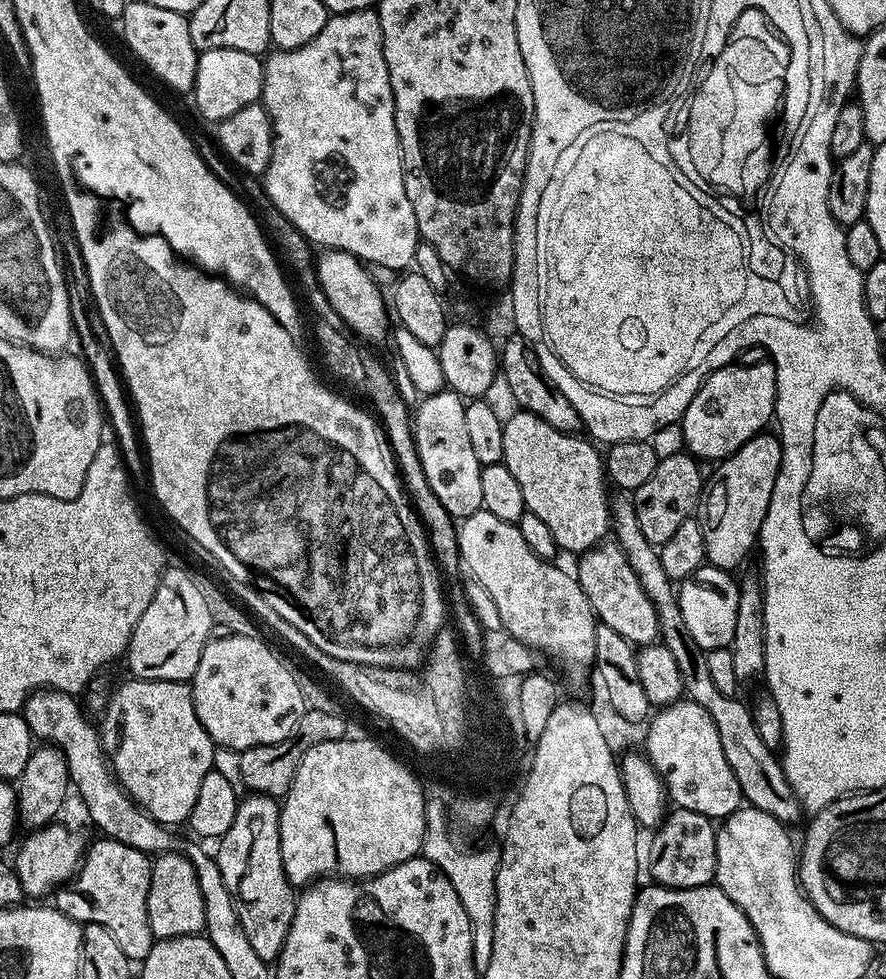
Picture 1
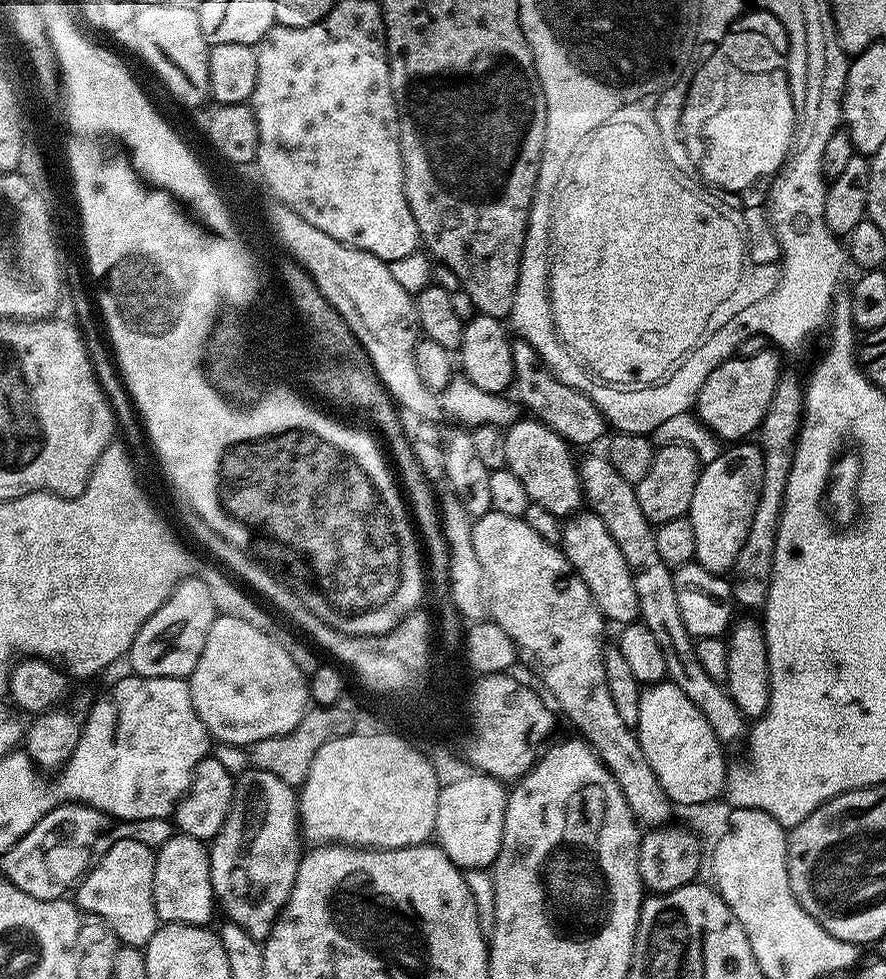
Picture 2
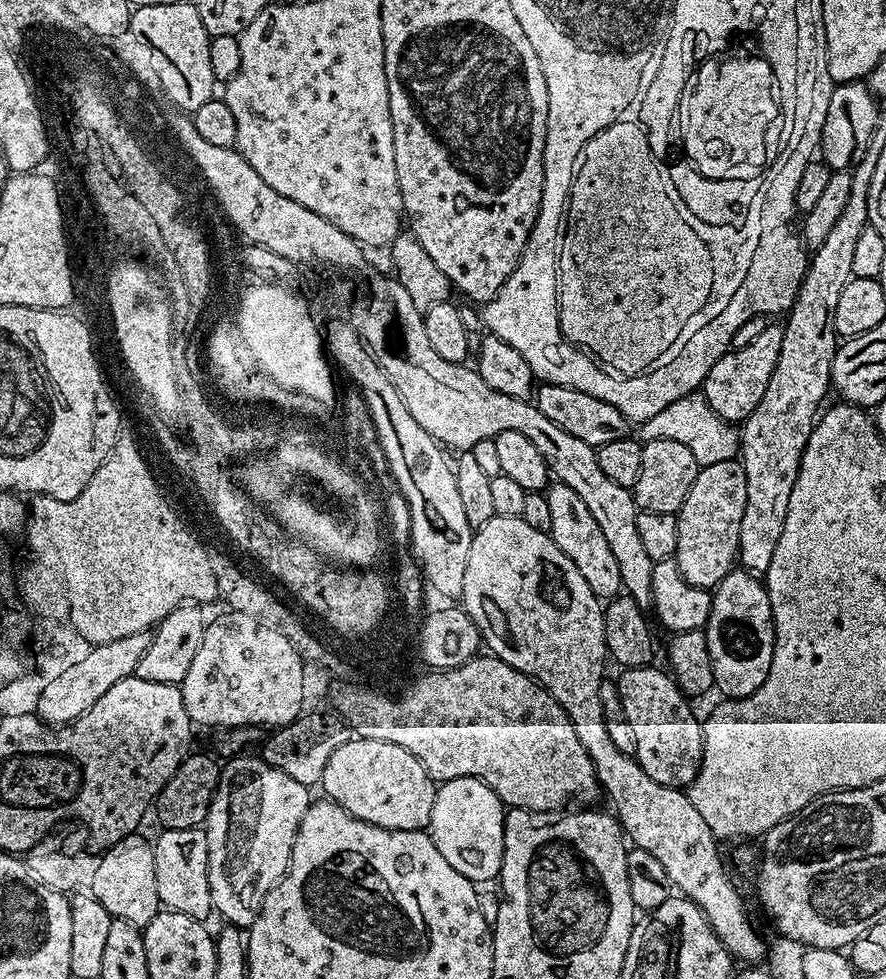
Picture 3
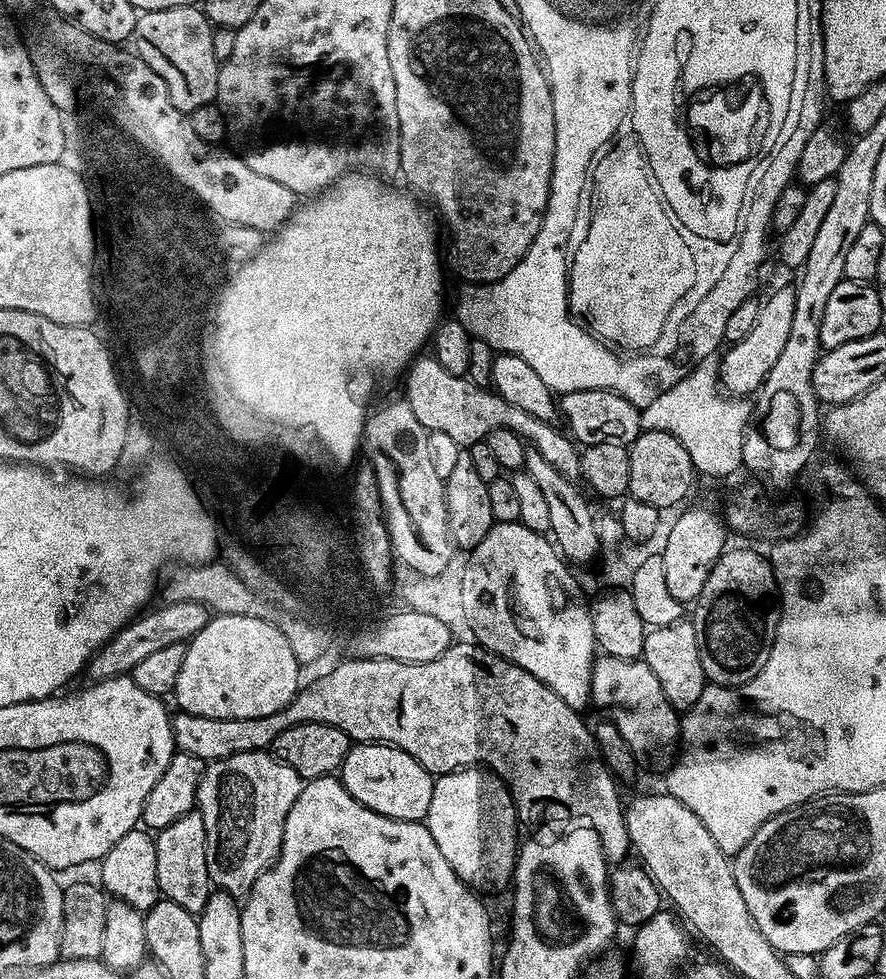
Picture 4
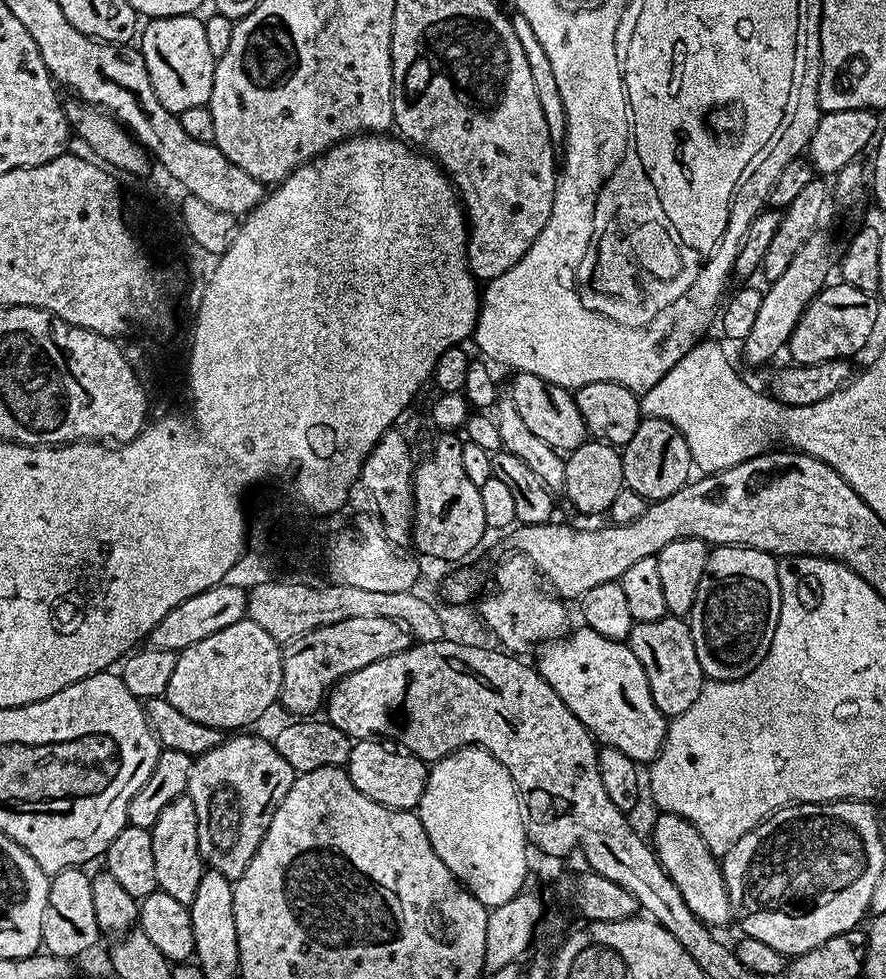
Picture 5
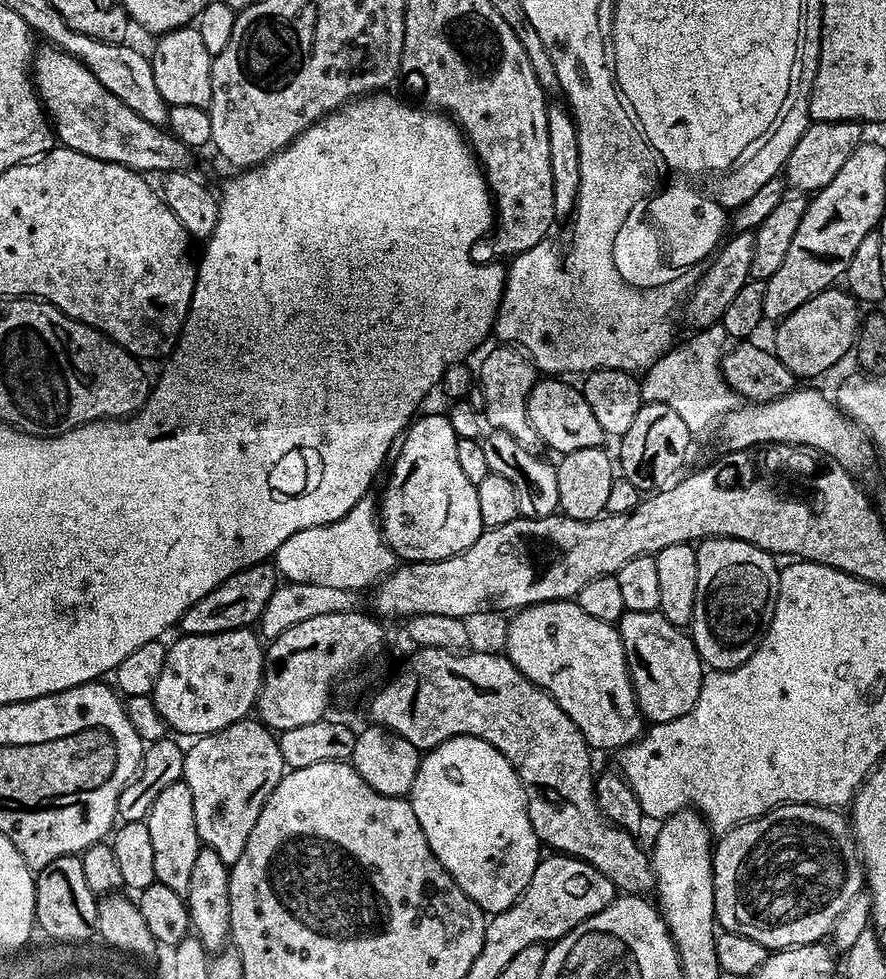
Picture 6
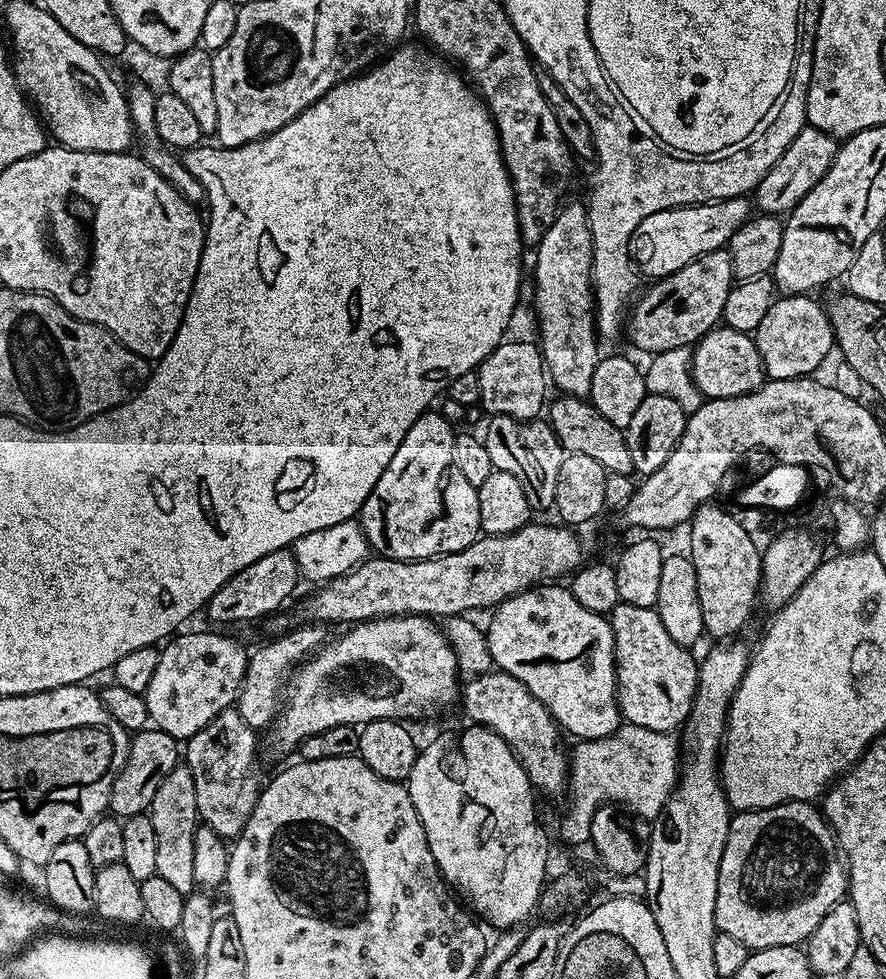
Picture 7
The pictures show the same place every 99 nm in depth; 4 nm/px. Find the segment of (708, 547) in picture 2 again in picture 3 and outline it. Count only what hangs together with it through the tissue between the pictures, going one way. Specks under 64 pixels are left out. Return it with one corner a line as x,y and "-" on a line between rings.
739,459
701,467
676,517
678,542
674,557
680,573
699,588
715,589
738,560
742,514
746,510
746,470

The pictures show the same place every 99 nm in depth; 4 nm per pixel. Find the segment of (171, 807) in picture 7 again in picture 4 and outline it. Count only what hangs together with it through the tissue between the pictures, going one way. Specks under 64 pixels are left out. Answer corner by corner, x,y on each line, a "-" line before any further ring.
199,810
182,814
178,822
170,822
170,826
159,829
155,833
156,853
158,854
158,886
163,899
182,906
182,910
198,914
202,906
206,906
206,898
214,891
210,874
206,870
206,822
202,822

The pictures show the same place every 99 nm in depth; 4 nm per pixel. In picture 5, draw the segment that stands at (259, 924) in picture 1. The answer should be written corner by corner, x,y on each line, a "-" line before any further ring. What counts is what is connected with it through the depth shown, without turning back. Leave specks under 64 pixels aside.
248,734
229,735
214,750
195,757
186,793
194,802
194,810
198,810
200,857
211,871
233,882
242,878
242,870
250,866
274,810
298,775
290,762
278,754
271,739
244,735

